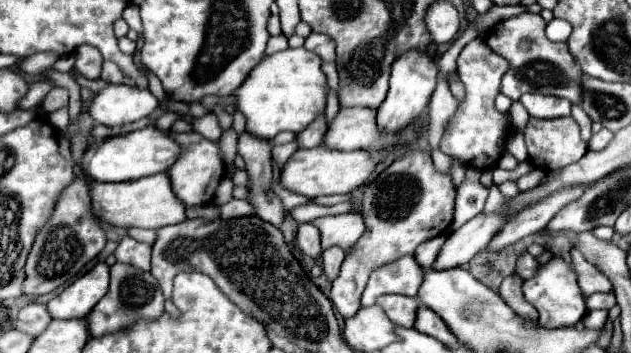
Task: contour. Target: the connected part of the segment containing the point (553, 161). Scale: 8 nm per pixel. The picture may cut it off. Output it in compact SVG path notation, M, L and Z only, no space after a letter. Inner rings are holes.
M571 116L553 120L529 118L523 134L529 160L539 170L557 170L577 162L587 152L587 144L581 140L579 126Z

